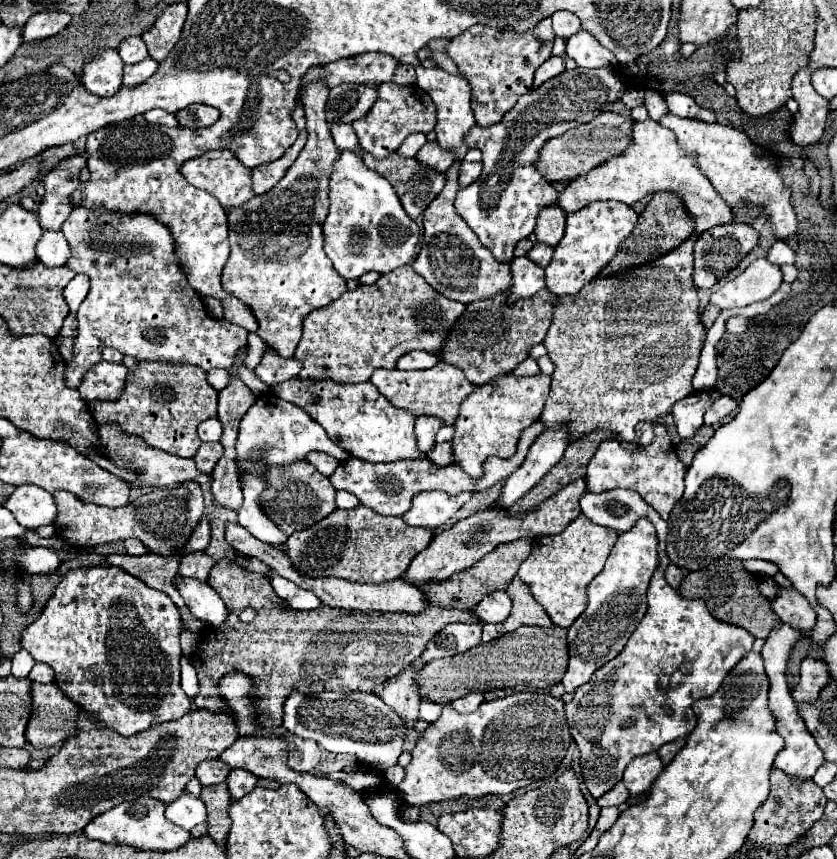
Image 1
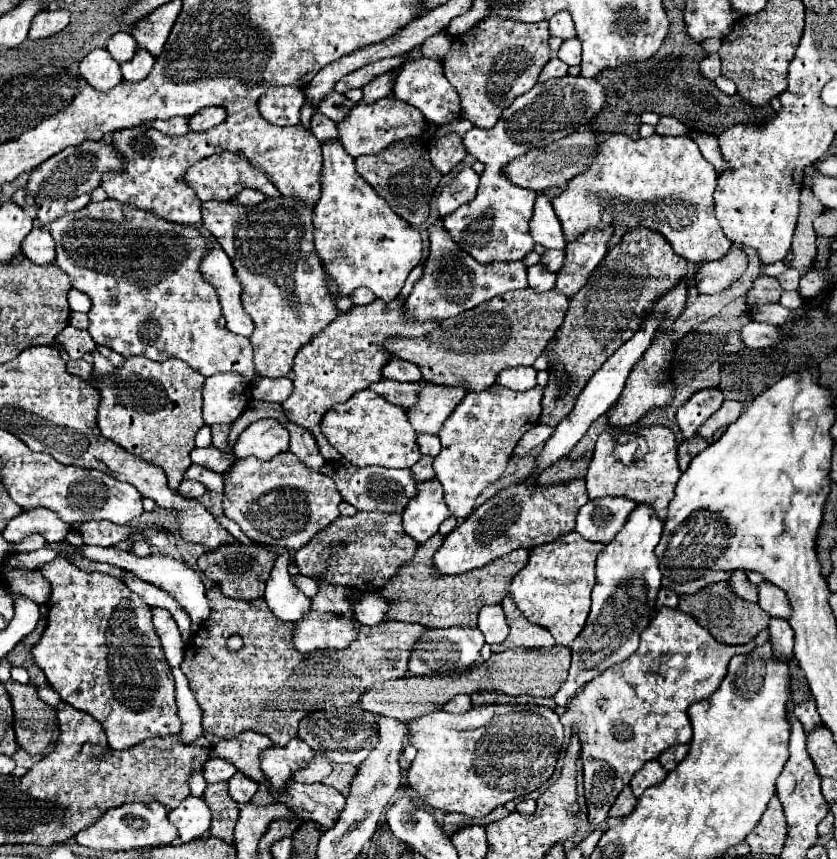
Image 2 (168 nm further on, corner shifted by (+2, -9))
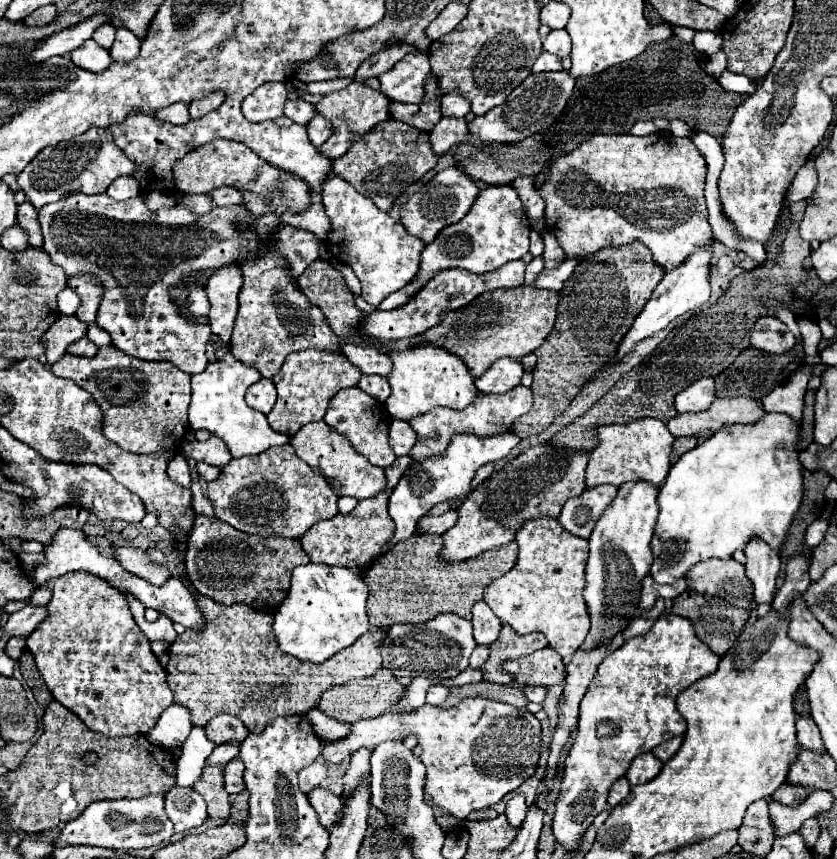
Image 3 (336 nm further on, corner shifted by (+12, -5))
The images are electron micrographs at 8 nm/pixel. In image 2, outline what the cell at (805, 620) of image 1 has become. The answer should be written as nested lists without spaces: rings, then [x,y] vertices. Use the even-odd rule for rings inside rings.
[[[768,580],[758,586],[758,604],[774,618],[790,618],[790,604],[786,604],[784,592]]]

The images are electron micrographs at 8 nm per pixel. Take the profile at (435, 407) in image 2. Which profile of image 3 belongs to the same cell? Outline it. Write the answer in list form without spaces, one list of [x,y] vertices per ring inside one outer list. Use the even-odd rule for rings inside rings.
[[[422,344],[408,352],[392,352],[390,354],[394,362],[394,370],[388,374],[388,382],[392,386],[390,398],[384,402],[388,414],[396,420],[412,420],[414,416],[426,414],[428,410],[436,406],[448,406],[448,408],[466,408],[474,396],[478,394],[474,386],[474,378],[470,376],[464,362],[456,360],[454,354],[432,346]]]

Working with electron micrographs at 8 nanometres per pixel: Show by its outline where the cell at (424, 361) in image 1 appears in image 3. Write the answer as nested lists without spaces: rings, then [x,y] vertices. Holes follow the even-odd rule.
[[[344,344],[344,354],[352,364],[356,364],[364,374],[380,374],[386,376],[392,370],[392,360],[388,354],[378,352],[376,348],[370,346],[360,346],[360,344]]]

